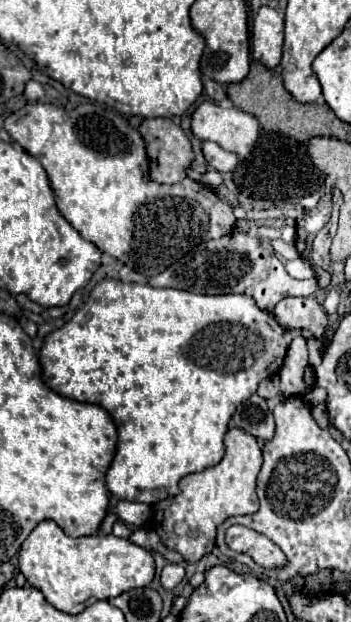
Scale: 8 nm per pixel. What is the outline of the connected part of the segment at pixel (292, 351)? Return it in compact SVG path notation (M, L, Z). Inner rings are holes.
M295 336L289 350L287 350L287 356L285 356L285 362L283 362L283 368L279 372L279 378L281 378L281 392L291 398L291 396L303 396L305 394L305 382L303 382L303 370L307 366L307 348L305 348L305 338L303 336Z

